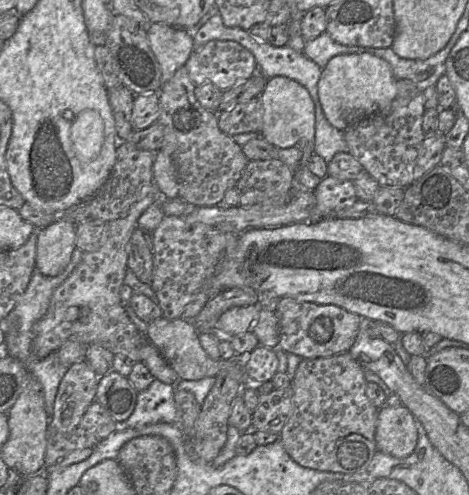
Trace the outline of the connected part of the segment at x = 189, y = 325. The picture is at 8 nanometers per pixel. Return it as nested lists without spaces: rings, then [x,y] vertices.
[[[161,317],[149,323],[146,337],[159,350],[179,379],[200,380],[206,377],[216,377],[221,370],[228,366],[236,366],[238,362],[239,356],[235,356],[234,359],[212,359],[203,349],[199,340],[199,332],[192,321]]]

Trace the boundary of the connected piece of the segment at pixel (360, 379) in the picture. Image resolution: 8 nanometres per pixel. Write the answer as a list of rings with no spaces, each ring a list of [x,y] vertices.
[[[348,352],[331,357],[304,358],[291,382],[293,410],[280,434],[280,440],[299,465],[322,472],[355,473],[364,469],[377,452],[375,431],[379,408],[366,396],[365,370]]]

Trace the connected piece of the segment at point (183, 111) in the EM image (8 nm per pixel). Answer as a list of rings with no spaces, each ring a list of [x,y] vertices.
[[[184,65],[177,69],[173,77],[158,91],[160,117],[157,122],[160,122],[164,127],[164,139],[160,150],[167,153],[175,164],[179,198],[196,207],[216,206],[222,202],[228,189],[236,187],[249,160],[244,155],[242,147],[219,129],[217,113],[206,110],[197,101],[194,94],[195,87],[196,85],[190,79]]]

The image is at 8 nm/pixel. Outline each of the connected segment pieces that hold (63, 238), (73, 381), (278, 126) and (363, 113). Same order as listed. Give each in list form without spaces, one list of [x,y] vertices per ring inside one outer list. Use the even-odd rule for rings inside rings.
[[[59,219],[36,230],[35,269],[42,275],[57,276],[68,266],[76,247],[75,226],[73,220]]]
[[[86,360],[72,364],[59,383],[49,426],[69,435],[96,399],[98,379]]]
[[[285,76],[267,79],[260,95],[263,123],[260,136],[277,148],[290,148],[299,140],[314,140],[315,107],[305,87]]]
[[[370,53],[339,54],[322,69],[319,100],[328,122],[338,130],[367,117],[386,112],[397,94],[397,79],[390,64]]]

